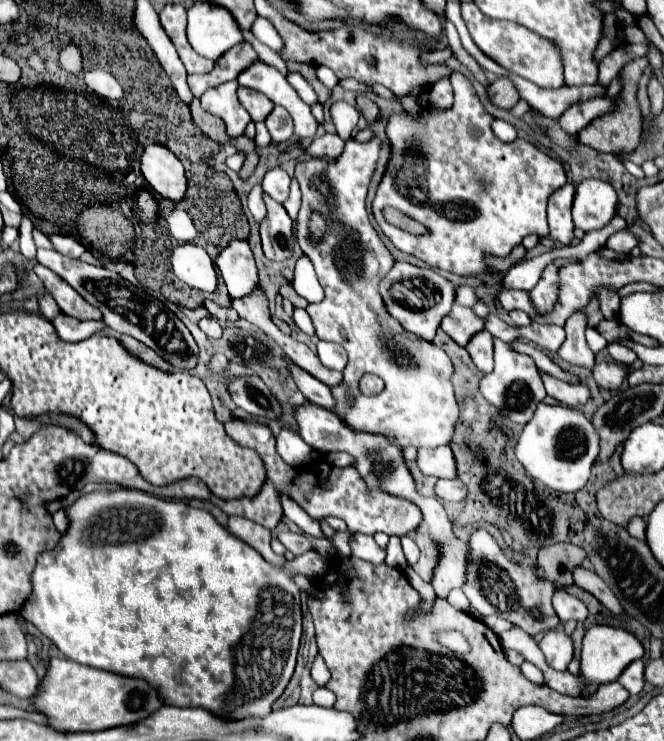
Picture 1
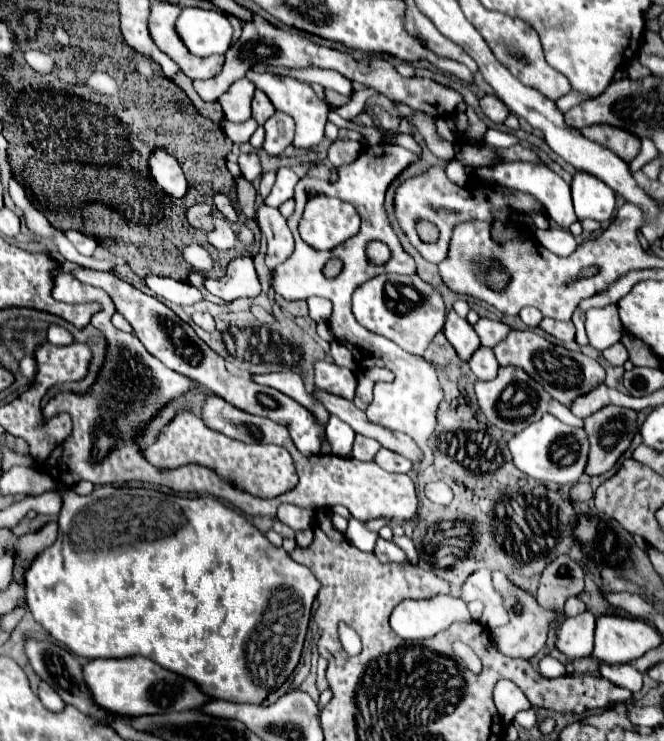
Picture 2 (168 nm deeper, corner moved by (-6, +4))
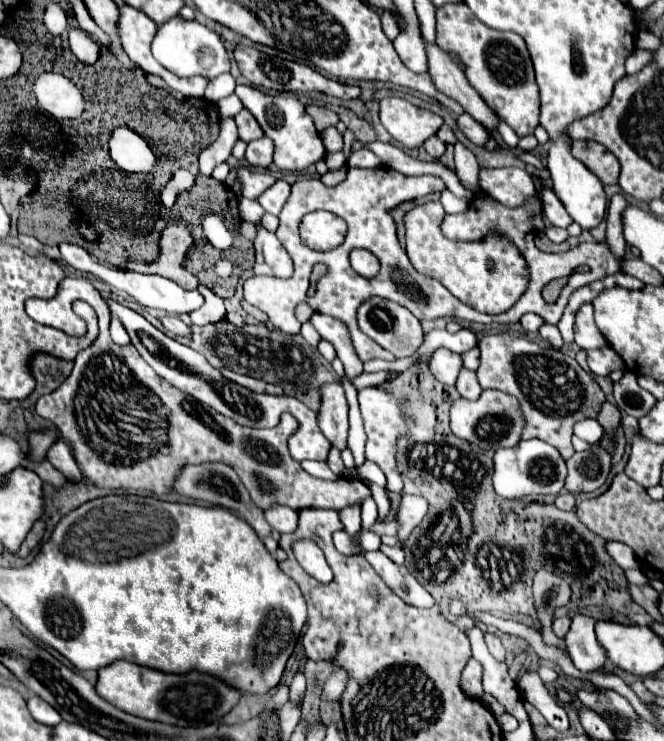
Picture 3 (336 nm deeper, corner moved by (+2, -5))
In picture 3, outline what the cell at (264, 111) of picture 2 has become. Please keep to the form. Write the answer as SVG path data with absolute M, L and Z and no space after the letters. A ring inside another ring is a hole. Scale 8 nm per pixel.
M242 109L242 111L234 117L234 121L236 121L236 125L238 125L238 137L240 137L242 141L246 141L246 143L250 143L250 141L254 141L254 139L260 139L260 137L264 135L262 129L260 129L260 125L254 121L252 113L246 111L246 109Z

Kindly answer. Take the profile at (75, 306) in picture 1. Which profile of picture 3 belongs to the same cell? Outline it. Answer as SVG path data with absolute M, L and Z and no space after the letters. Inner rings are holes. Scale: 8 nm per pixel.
M66 277L60 285L58 295L50 301L28 299L26 313L34 317L34 321L60 329L70 337L82 337L86 335L86 323L72 310L72 304L76 299L86 301L96 311L98 323L100 323L100 335L94 341L94 345L84 349L80 357L74 361L74 369L68 375L68 379L54 393L42 395L38 399L36 413L44 419L60 421L60 431L64 439L70 441L76 461L80 461L84 475L94 485L108 487L108 489L120 489L120 487L142 489L142 491L152 491L160 495L160 493L172 491L172 481L178 475L178 469L182 465L222 461L230 465L242 477L242 483L246 485L252 501L260 509L268 509L274 503L282 503L282 505L290 505L296 511L308 509L308 507L342 511L344 507L356 501L364 501L370 495L368 487L362 481L348 481L344 477L340 481L316 479L310 473L306 473L298 461L292 459L288 451L288 437L296 433L298 421L290 413L284 413L280 419L280 425L276 425L274 429L250 429L250 427L238 425L236 421L216 413L212 407L196 401L192 395L176 389L166 379L162 379L158 373L154 373L154 369L142 359L142 355L136 351L134 345L126 345L126 347L116 345L108 331L108 325L110 325L108 303L100 297L100 293L92 287L92 283L86 277ZM260 479L270 483L268 491L262 489Z

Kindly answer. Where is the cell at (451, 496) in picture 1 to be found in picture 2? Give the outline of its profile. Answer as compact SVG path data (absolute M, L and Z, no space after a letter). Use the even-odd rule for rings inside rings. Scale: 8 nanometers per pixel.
M442 482L429 483L425 487L425 495L432 502L446 505L452 501L454 494L451 488Z

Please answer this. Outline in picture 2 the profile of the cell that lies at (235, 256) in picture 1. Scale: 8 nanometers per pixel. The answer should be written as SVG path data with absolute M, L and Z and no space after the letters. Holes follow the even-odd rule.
M242 254L228 264L228 272L224 278L214 280L205 278L204 285L214 296L220 296L226 302L238 298L254 298L262 292L260 280L254 268L254 260L248 254Z

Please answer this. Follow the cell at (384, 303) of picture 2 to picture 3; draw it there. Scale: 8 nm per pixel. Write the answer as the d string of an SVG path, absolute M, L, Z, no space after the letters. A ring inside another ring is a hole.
M372 297L358 309L358 325L370 339L394 353L398 359L412 357L424 339L420 321L408 309L402 309L402 305L394 305L394 301L382 301L380 297Z

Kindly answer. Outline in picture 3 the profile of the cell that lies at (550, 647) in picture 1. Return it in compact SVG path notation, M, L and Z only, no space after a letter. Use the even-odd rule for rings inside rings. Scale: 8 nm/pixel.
M574 615L572 627L564 639L572 663L582 673L598 671L598 669L606 667L606 661L608 661L604 647L596 639L594 625L596 625L594 617Z

